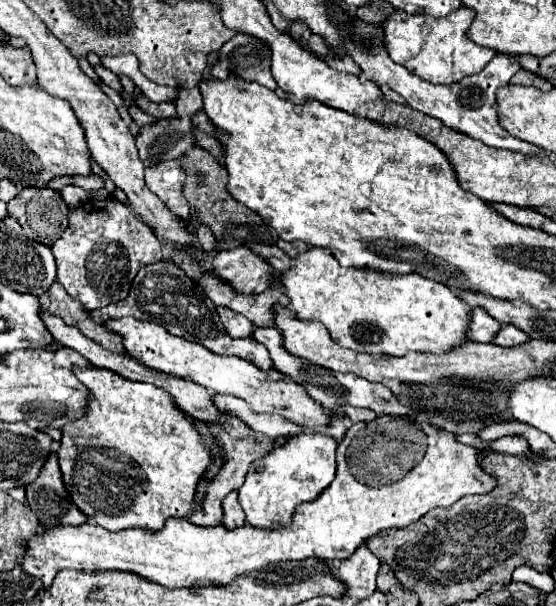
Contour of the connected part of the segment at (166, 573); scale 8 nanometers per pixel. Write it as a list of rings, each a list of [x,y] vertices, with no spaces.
[[[377,416],[375,420],[371,422],[355,422],[351,424],[351,428],[345,432],[343,440],[339,442],[337,446],[337,476],[333,480],[333,484],[315,500],[315,502],[307,502],[307,504],[299,504],[297,506],[297,512],[293,514],[293,520],[291,524],[287,524],[285,528],[273,528],[273,530],[263,530],[263,528],[253,528],[251,524],[245,524],[241,528],[235,528],[235,530],[229,530],[225,528],[223,524],[217,524],[215,528],[201,528],[201,526],[195,526],[191,524],[189,520],[185,518],[169,518],[165,522],[165,528],[157,530],[157,532],[149,532],[145,528],[129,528],[129,530],[119,530],[119,532],[111,532],[111,530],[105,530],[101,526],[97,526],[95,522],[85,522],[85,524],[79,524],[79,526],[63,526],[63,524],[57,524],[49,530],[45,530],[43,534],[35,534],[27,540],[25,544],[25,556],[23,556],[23,562],[21,568],[25,568],[27,574],[39,578],[43,582],[45,588],[51,586],[55,574],[62,569],[75,569],[85,572],[103,572],[103,570],[123,570],[123,572],[133,572],[149,582],[155,582],[155,584],[161,584],[165,588],[181,588],[181,586],[223,586],[223,584],[229,584],[233,578],[237,578],[239,574],[245,574],[245,572],[253,572],[253,570],[261,570],[265,568],[267,564],[271,562],[283,562],[283,560],[305,560],[305,558],[319,558],[319,560],[345,560],[349,558],[367,538],[375,536],[377,532],[385,530],[385,528],[405,528],[413,522],[417,522],[421,516],[425,516],[429,510],[433,508],[439,508],[439,506],[451,506],[453,502],[457,502],[459,498],[467,496],[467,494],[485,494],[489,492],[493,486],[495,486],[495,478],[491,478],[489,474],[485,474],[481,468],[479,468],[479,450],[473,448],[473,446],[467,446],[467,444],[461,444],[455,440],[455,434],[449,434],[441,428],[435,428],[427,422],[415,422],[415,420],[409,420],[409,418],[393,418],[393,416]]]

